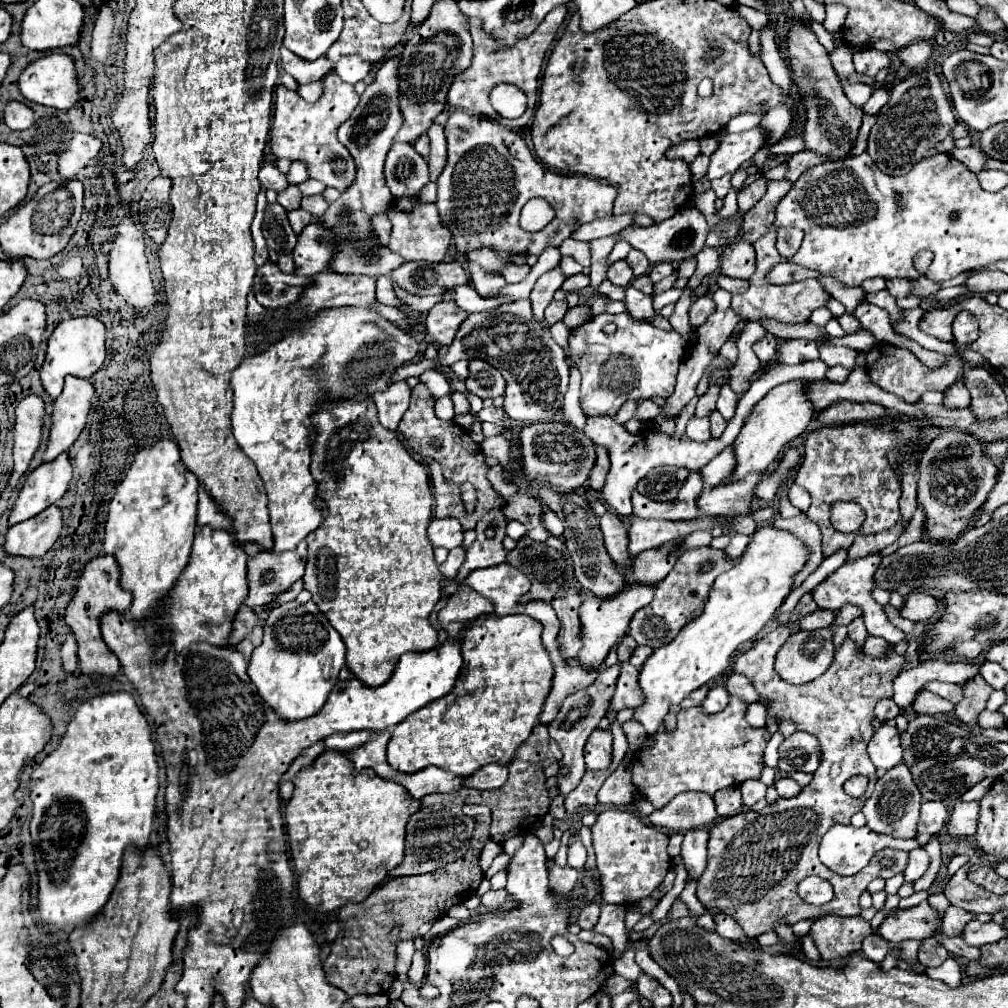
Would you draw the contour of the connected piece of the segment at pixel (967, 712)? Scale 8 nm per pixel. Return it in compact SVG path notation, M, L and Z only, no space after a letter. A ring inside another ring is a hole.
M977 674L975 678L971 678L967 682L967 686L963 688L963 700L955 706L955 712L953 716L969 726L969 728L975 728L977 726L977 716L979 712L985 708L985 700L987 696L993 692L993 688Z

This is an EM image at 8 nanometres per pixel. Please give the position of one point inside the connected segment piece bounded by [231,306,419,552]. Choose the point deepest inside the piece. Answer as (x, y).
(347, 353)

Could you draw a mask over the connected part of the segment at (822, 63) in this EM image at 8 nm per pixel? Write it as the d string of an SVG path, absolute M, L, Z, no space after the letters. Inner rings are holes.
M793 22L789 30L787 44L787 56L791 64L791 74L795 84L799 86L801 94L805 96L805 110L807 110L807 122L805 122L805 148L819 152L819 154L831 154L831 160L843 160L849 156L849 150L853 148L857 140L857 132L861 126L863 110L853 106L849 98L843 94L837 74L831 66L827 50L819 44L817 36L811 32L809 26L803 26L801 22Z

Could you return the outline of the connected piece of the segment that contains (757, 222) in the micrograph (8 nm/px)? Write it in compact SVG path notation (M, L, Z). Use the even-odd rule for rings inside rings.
M777 180L777 182L767 184L765 196L743 218L741 239L755 242L759 236L763 236L771 228L773 218L775 218L775 208L789 190L791 190L791 184L787 180Z

